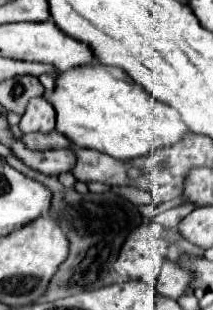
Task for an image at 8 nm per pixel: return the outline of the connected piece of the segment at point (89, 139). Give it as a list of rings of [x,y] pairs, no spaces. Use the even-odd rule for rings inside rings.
[[[95,64],[63,72],[57,78],[55,90],[47,94],[47,98],[57,112],[55,128],[59,132],[79,148],[93,148],[117,160],[147,156],[147,152],[175,144],[175,140],[189,134],[189,128],[171,106],[147,94],[145,88],[121,72],[121,68]]]

